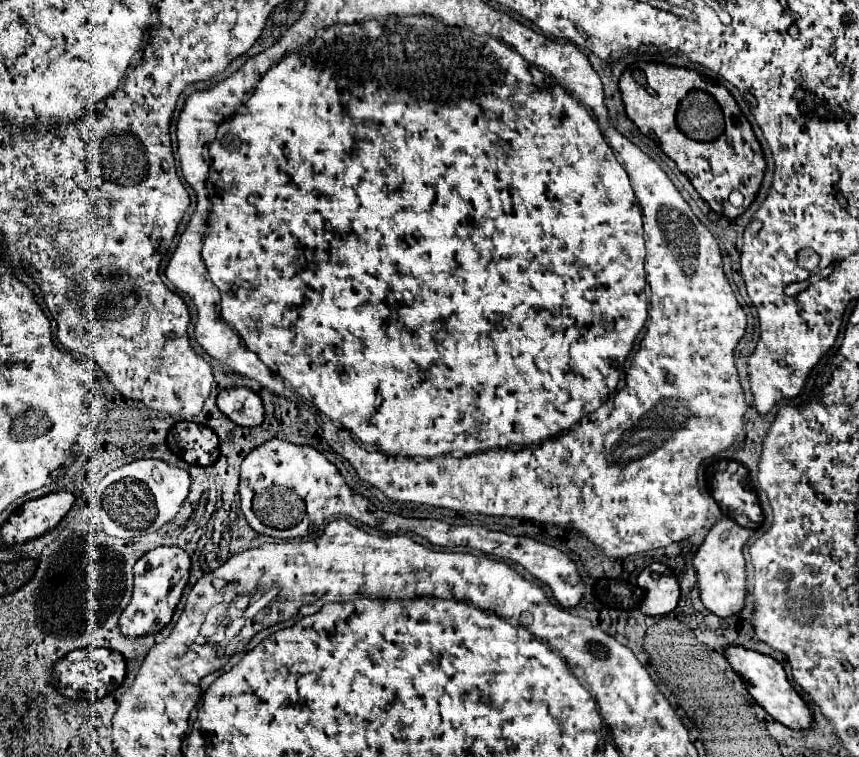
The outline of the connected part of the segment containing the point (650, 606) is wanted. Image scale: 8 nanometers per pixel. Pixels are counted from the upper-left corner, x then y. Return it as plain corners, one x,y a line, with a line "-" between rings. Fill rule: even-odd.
663,563
647,565
637,577
637,585
645,593
641,601
641,611
645,615
667,615
679,603
677,579

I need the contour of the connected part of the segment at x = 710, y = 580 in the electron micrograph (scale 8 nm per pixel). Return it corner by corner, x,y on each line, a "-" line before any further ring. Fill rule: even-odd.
721,517
711,531
707,533
705,541
697,549
693,557
693,569
697,573
699,593
703,605
719,615
719,617
731,617
741,611
745,603
745,559
743,559
743,545
749,539
749,529
737,525
733,519

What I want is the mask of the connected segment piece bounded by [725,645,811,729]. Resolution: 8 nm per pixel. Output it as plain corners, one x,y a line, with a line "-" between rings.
731,645
725,649
725,659
731,665
733,671
739,673
739,677
749,685
747,691
749,695
775,719
781,721
783,725
791,727
791,729
809,729
811,723
811,709
807,707
807,703
797,695
797,691
791,687
791,683
787,681
787,673
783,669
783,665
779,661
775,661
769,655
739,647
739,645

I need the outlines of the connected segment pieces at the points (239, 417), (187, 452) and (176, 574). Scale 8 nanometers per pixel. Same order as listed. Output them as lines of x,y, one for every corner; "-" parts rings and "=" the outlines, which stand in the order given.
221,389
217,395
217,407
239,427
257,427
263,423
263,403
251,389
=
179,421
167,435
169,449
191,465
213,465
219,459
219,439
205,425
=
157,547
145,553
135,563
135,589
131,603
125,607
119,619
121,633
127,637
139,637
145,633
161,631
173,617
173,611
189,581
189,569
191,557
181,547

